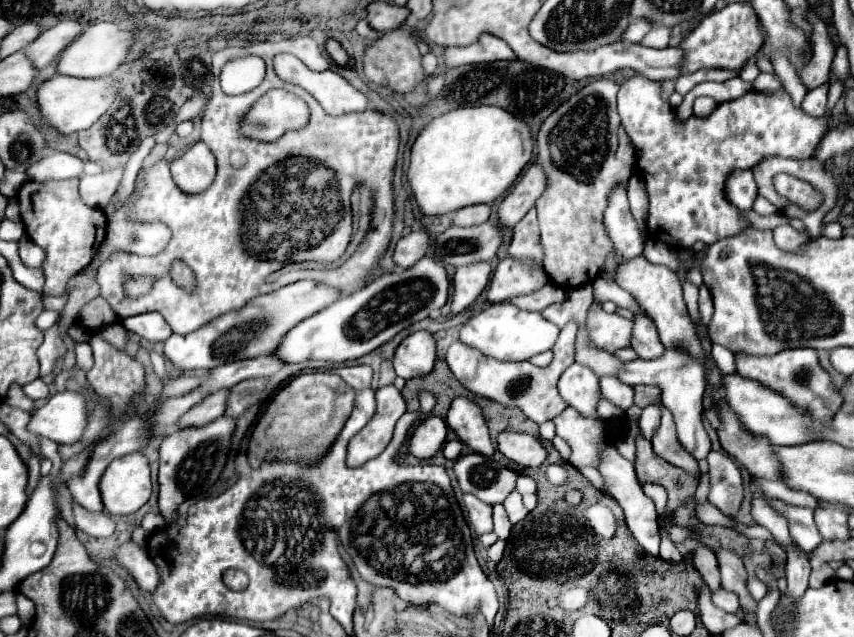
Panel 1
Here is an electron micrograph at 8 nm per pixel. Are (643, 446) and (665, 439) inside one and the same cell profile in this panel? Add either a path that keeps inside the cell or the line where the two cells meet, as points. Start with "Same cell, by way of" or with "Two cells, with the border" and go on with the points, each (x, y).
Two cells, with the border (651, 440), (652, 448), (659, 457), (684, 469), (699, 482)

